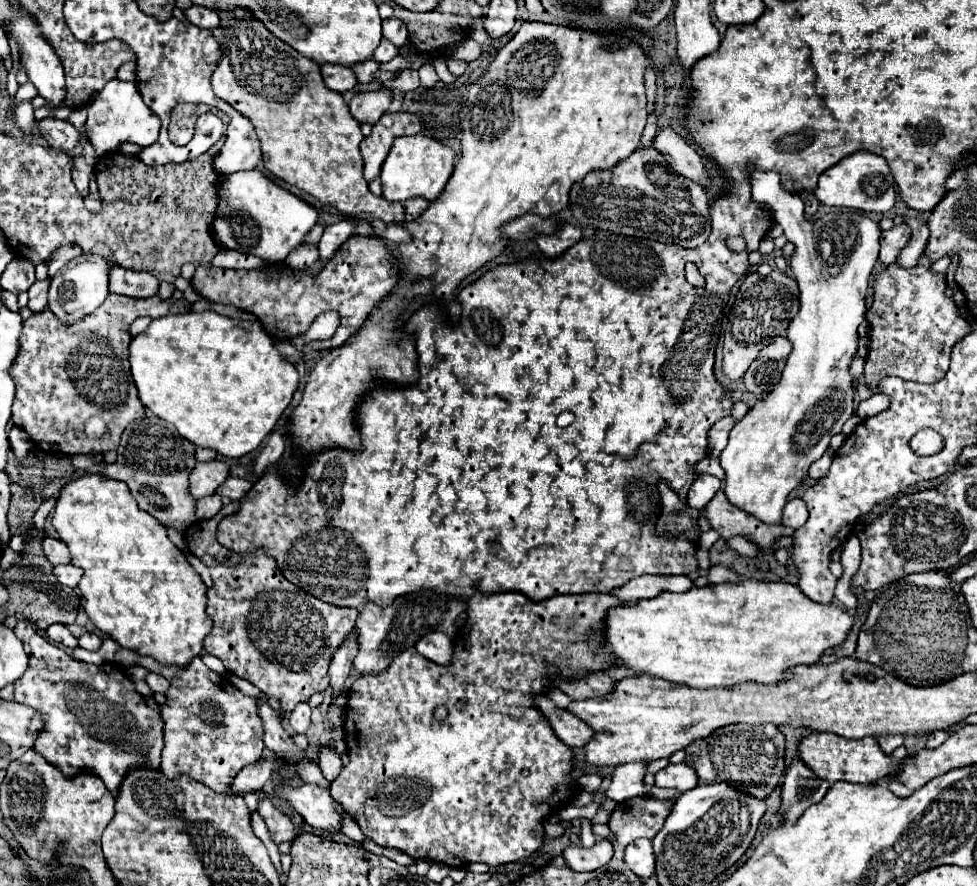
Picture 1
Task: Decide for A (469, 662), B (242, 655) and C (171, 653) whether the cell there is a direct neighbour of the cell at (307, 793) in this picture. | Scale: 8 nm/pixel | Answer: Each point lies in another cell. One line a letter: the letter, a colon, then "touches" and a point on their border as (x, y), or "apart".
A: touches (338, 800)
B: apart
C: apart

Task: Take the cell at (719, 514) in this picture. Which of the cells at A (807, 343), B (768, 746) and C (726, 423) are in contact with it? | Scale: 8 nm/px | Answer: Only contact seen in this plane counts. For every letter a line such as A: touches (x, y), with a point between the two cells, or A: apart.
A: touches (746, 510)
B: apart
C: apart

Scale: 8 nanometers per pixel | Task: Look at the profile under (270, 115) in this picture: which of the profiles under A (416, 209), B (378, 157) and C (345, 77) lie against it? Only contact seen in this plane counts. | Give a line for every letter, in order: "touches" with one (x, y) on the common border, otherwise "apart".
A: touches (405, 211)
B: touches (362, 160)
C: touches (325, 84)

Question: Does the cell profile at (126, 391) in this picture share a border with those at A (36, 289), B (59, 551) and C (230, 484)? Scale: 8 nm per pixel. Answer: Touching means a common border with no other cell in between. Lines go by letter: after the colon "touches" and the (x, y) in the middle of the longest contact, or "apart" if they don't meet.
A: touches (41, 310)
B: apart
C: apart

